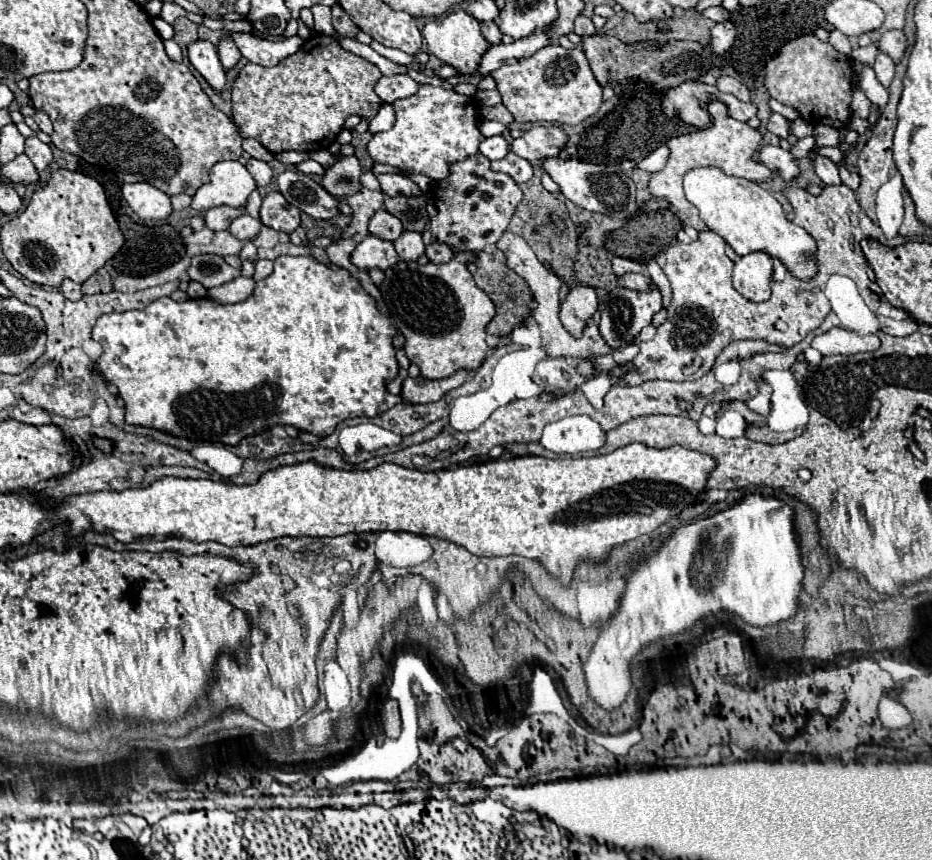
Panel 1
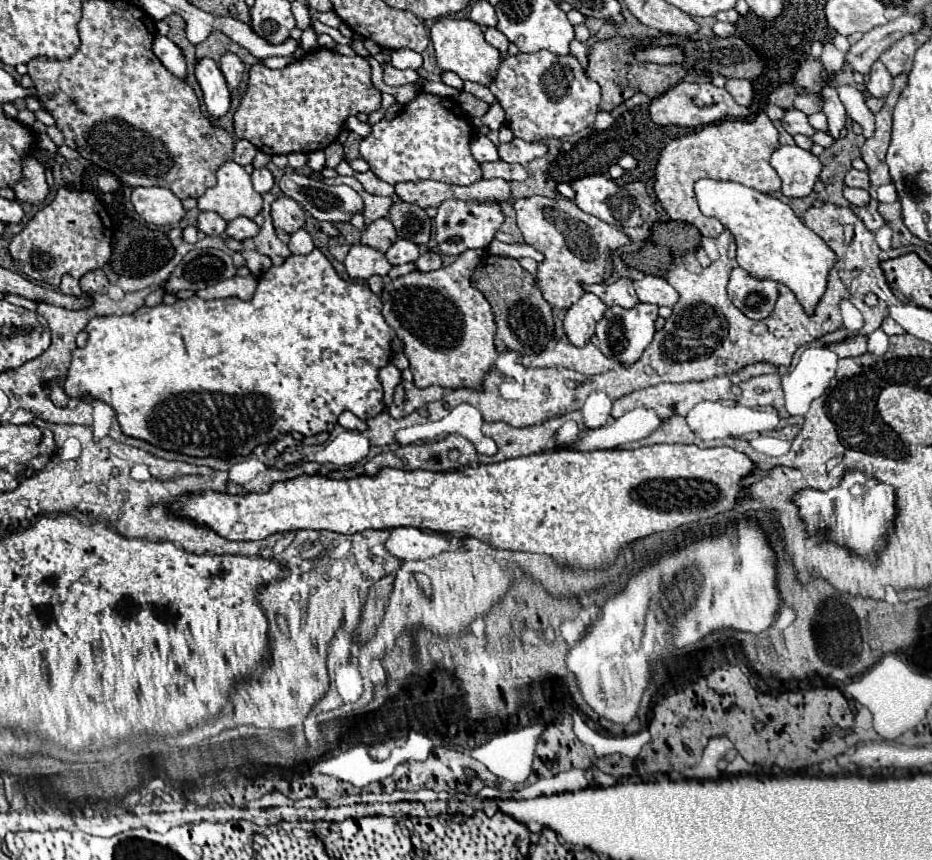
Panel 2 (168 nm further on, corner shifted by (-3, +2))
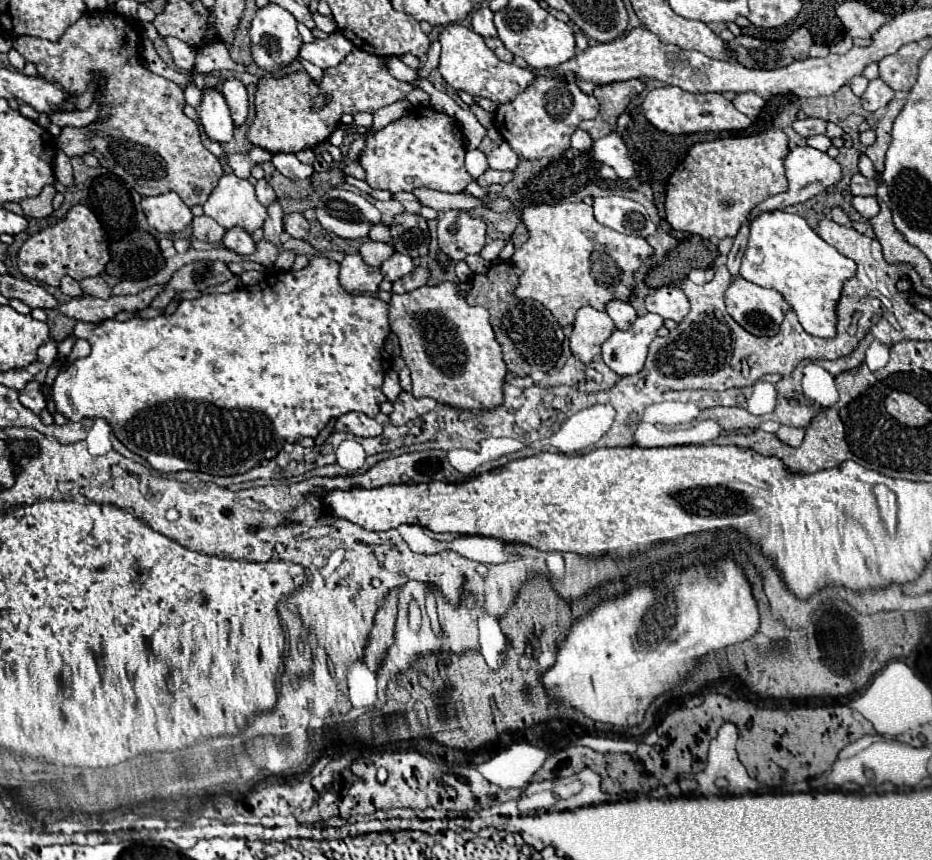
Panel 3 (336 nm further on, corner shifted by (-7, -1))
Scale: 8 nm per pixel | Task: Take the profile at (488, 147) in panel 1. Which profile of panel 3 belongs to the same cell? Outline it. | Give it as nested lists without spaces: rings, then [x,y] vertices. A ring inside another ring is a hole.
[[[470,149],[466,153],[466,171],[472,177],[478,179],[486,169],[488,169],[488,165],[486,165],[486,153],[480,151],[480,149]]]

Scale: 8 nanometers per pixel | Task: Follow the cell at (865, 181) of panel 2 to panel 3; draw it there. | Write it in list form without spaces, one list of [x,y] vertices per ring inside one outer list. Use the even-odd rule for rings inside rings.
[[[856,173],[850,181],[852,195],[876,195],[876,187],[878,187],[878,183],[874,179],[864,177],[862,173]]]

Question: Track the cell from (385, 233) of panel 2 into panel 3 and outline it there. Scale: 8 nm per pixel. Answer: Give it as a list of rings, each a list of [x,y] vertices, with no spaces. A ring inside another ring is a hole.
[[[366,239],[360,247],[360,255],[362,259],[372,265],[372,267],[380,267],[390,255],[394,253],[394,247],[390,243],[382,243],[382,241],[372,241]]]

